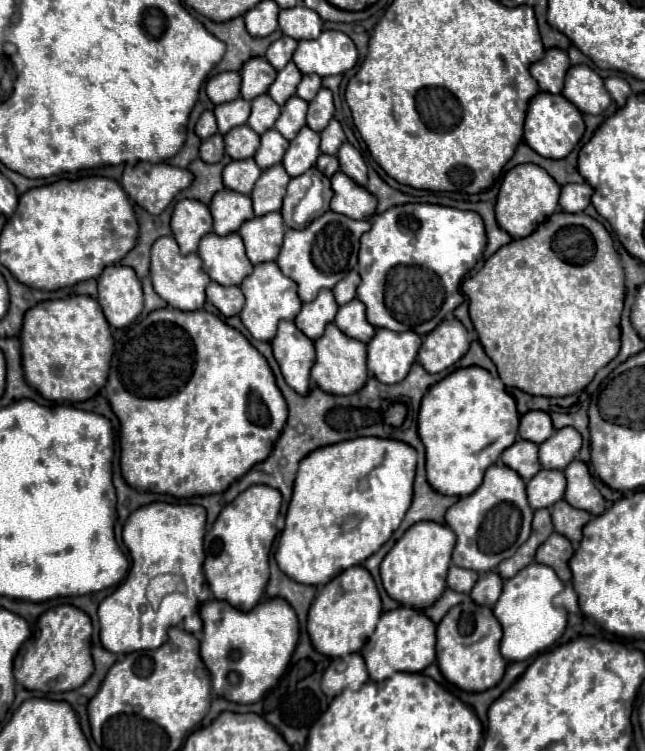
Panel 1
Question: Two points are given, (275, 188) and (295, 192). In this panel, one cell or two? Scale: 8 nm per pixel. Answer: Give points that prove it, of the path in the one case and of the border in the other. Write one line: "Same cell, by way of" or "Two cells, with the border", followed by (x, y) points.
Two cells, with the border (280, 212), (283, 205), (284, 197), (286, 196), (286, 189), (288, 188), (291, 178)

